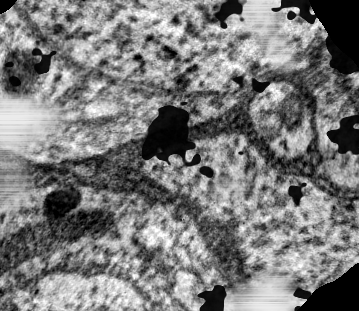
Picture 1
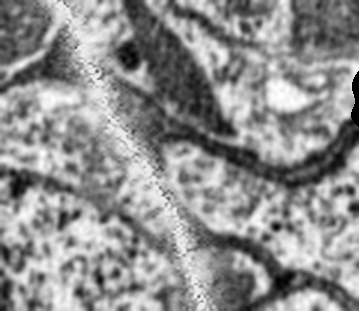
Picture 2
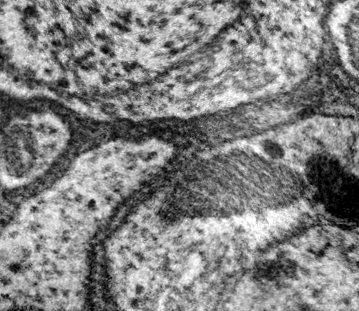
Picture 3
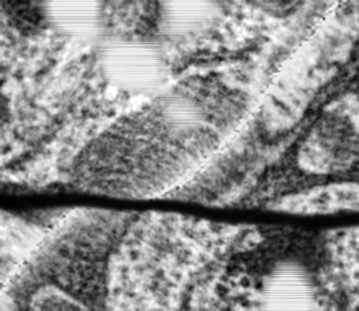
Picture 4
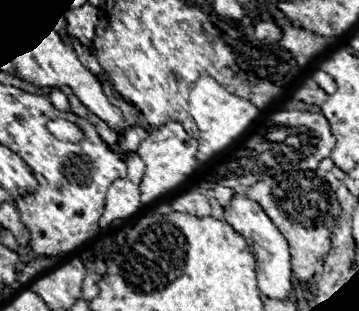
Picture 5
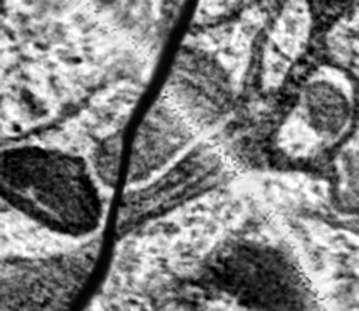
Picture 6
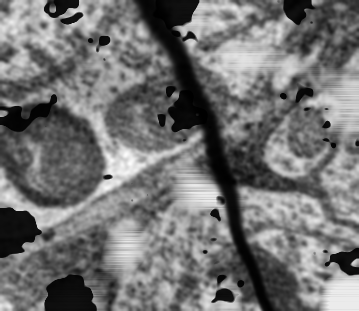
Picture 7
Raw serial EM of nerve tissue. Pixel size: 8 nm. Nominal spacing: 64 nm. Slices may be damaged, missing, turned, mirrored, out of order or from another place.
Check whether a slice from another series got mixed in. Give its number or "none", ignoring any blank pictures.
5

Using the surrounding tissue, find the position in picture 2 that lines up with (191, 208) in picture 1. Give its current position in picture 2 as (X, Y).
(227, 143)

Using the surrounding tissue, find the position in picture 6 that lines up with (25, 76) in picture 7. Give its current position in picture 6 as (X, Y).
(13, 124)

